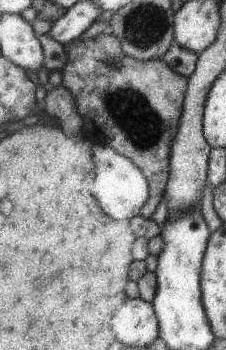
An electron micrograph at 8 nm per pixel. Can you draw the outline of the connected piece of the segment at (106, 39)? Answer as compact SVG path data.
M105 31L94 38L87 40L76 38L62 46L65 62L59 70L61 85L70 91L75 100L77 113L82 121L80 130L82 136L92 140L92 144L102 142L102 145L112 147L112 150L125 156L139 168L146 179L148 196L138 215L150 219L165 190L169 150L177 133L188 77L174 72L161 58L143 61L129 57L120 46L119 40Z

